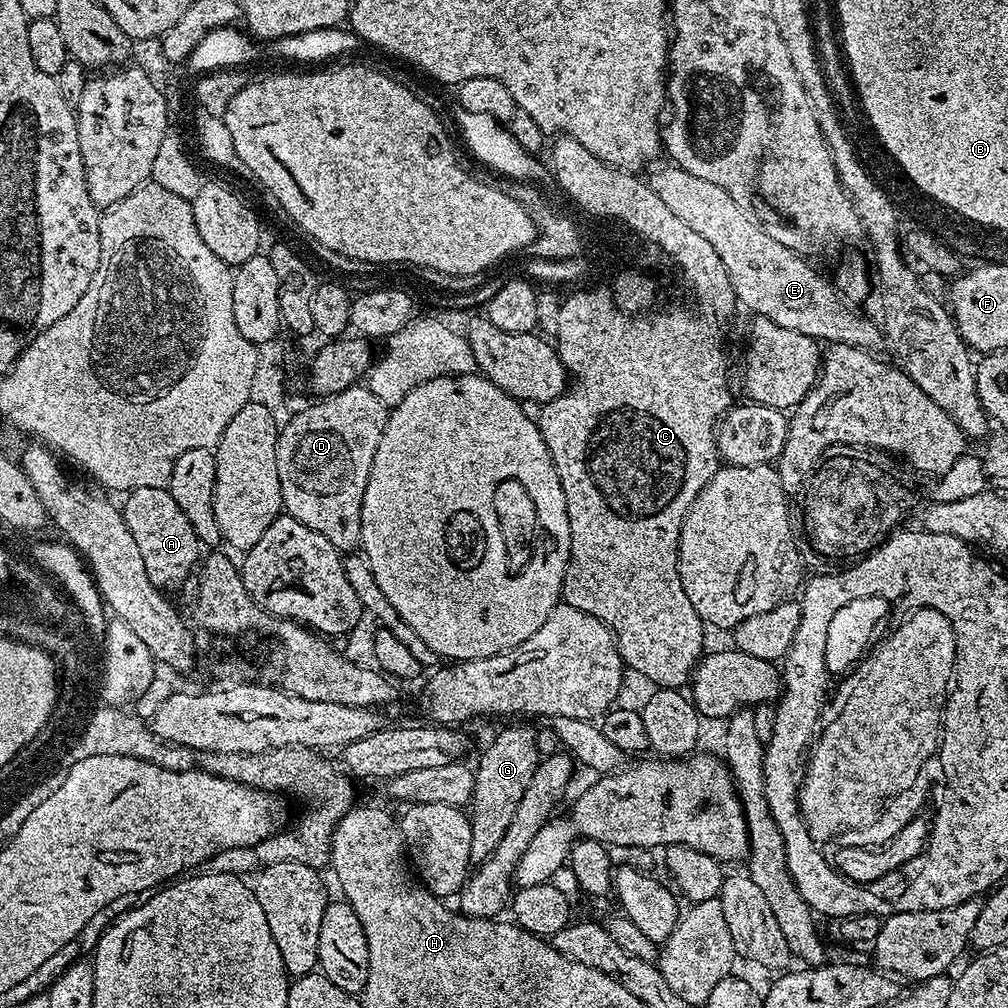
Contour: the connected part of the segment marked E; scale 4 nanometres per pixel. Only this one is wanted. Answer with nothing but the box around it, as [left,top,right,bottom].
[646,167,885,350]

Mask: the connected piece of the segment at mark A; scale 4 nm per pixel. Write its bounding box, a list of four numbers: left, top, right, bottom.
[122,487,202,590]

